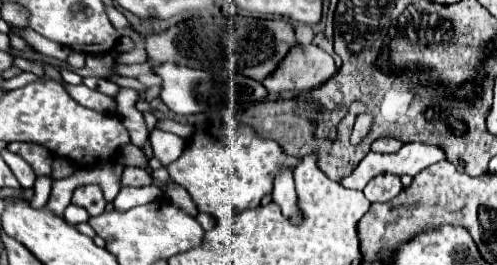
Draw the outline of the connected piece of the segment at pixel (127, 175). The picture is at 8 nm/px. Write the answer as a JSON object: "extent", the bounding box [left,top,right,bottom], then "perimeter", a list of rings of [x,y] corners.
{"extent":[121,167,151,187],"perimeter":[[[125,167],[125,171],[123,171],[123,179],[121,179],[121,185],[125,187],[125,185],[137,185],[137,187],[141,187],[141,185],[151,185],[151,177],[141,169],[141,167]]]}

